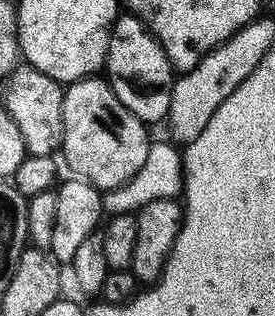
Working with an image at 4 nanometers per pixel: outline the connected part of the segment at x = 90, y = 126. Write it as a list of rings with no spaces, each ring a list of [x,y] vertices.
[[[101,76],[80,78],[78,82],[68,83],[63,90],[63,136],[61,137],[60,153],[65,154],[65,162],[70,166],[72,173],[78,178],[85,179],[98,190],[104,192],[119,188],[127,184],[143,164],[147,161],[151,136],[150,127],[135,116],[115,96],[115,92],[109,87],[108,81]]]

